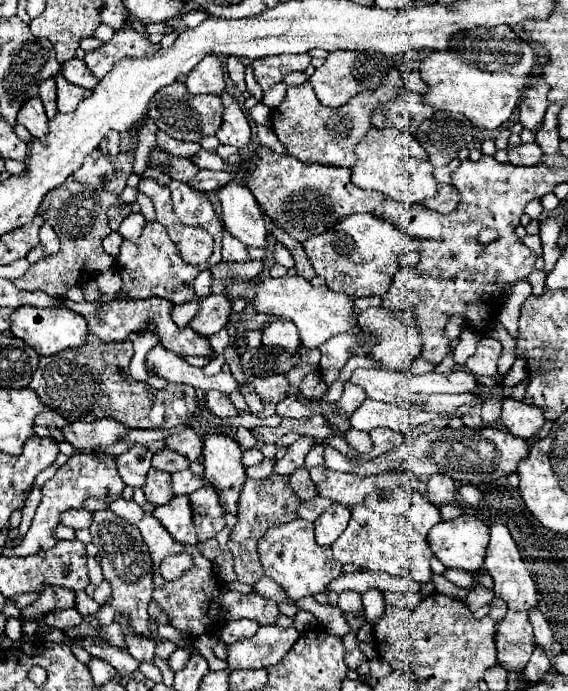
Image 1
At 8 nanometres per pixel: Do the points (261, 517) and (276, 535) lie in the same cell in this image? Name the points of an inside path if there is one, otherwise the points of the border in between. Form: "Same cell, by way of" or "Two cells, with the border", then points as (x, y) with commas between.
Two cells, with the border (264, 575), (263, 567), (259, 562), (257, 548), (259, 540), (271, 526), (291, 522), (291, 520), (298, 517)

